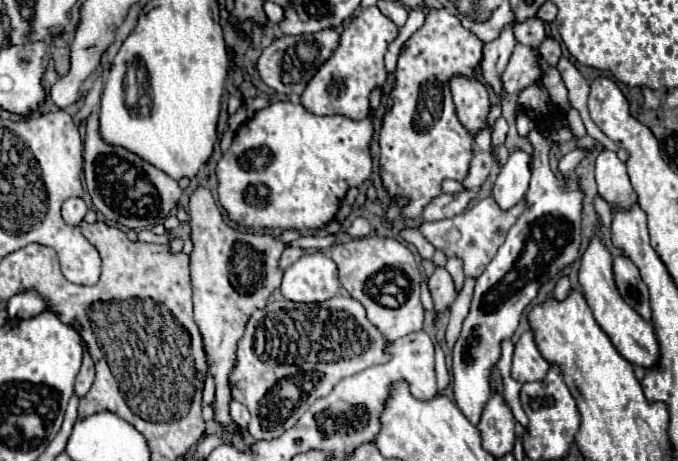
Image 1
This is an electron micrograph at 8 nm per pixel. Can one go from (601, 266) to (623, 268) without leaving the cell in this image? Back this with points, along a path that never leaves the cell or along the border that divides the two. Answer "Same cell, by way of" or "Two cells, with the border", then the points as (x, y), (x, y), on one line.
Two cells, with the border (614, 258), (613, 275), (617, 291), (644, 320), (651, 322)

